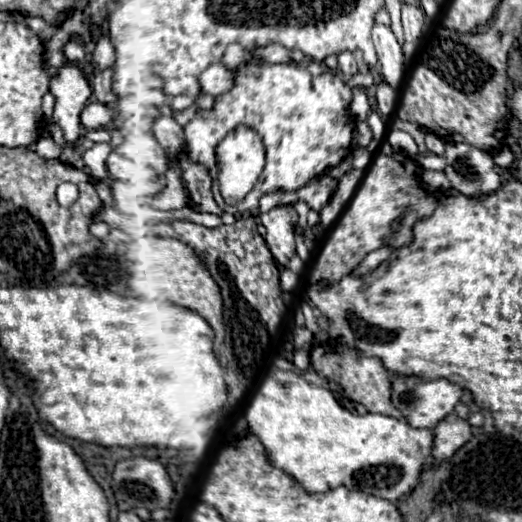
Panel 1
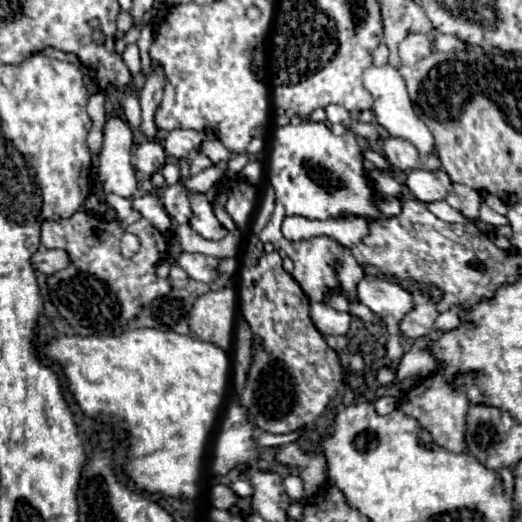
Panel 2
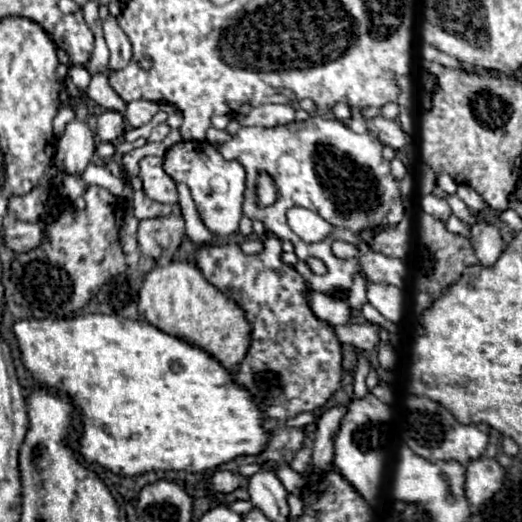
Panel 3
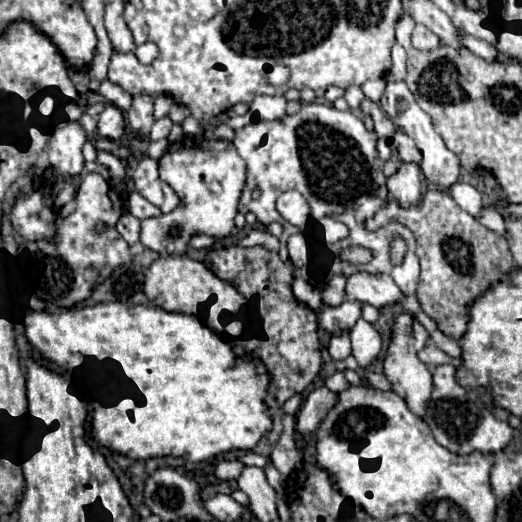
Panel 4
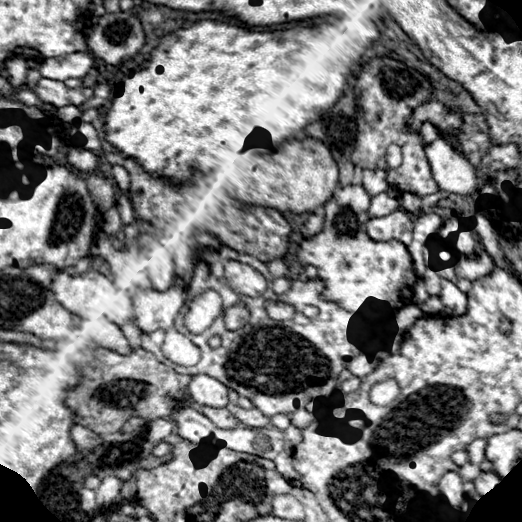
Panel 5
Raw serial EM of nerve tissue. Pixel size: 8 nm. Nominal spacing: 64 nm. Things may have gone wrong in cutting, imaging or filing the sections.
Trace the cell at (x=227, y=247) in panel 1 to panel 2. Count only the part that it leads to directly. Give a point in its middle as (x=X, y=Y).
(x=294, y=377)

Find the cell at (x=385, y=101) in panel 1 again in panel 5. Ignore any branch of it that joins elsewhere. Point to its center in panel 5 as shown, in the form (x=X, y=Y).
(x=223, y=419)

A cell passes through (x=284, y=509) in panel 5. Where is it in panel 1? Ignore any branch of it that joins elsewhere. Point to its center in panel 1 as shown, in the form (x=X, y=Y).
(x=411, y=17)

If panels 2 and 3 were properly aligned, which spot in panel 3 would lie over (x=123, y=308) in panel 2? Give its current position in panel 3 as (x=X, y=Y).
(x=74, y=290)

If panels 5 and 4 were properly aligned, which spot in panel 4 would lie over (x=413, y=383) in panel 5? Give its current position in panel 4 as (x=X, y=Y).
(x=252, y=65)

